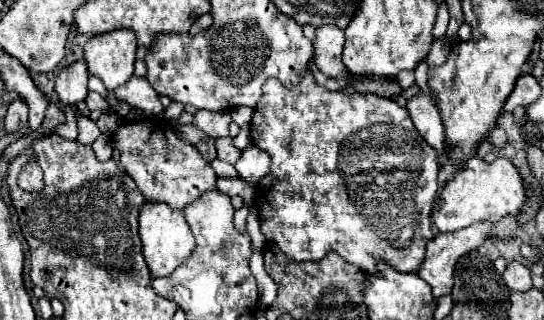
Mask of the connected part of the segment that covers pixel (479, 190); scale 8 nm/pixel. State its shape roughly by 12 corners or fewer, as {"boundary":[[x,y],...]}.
{"boundary":[[470,157],[430,213],[448,233],[524,205],[508,157]]}

